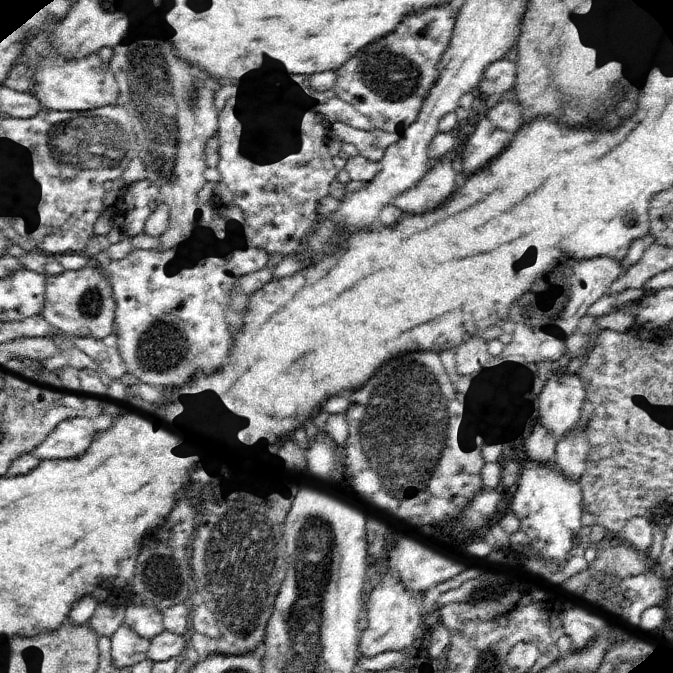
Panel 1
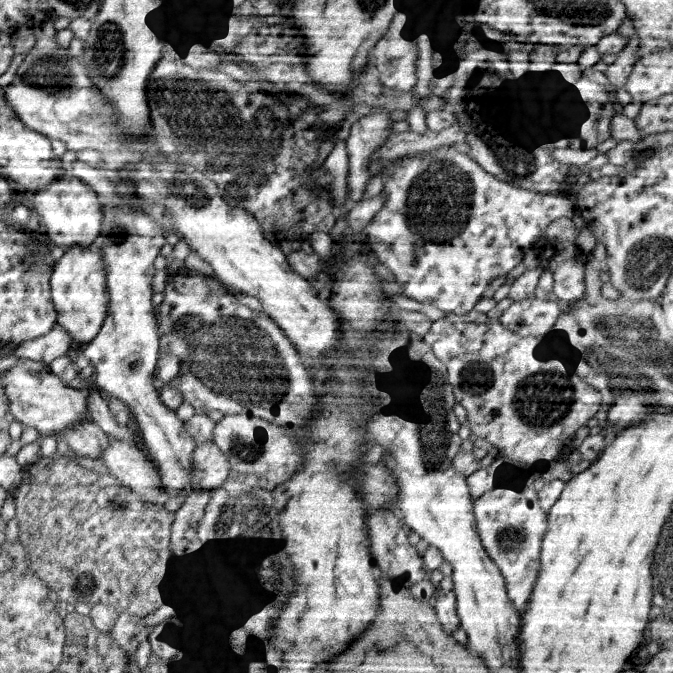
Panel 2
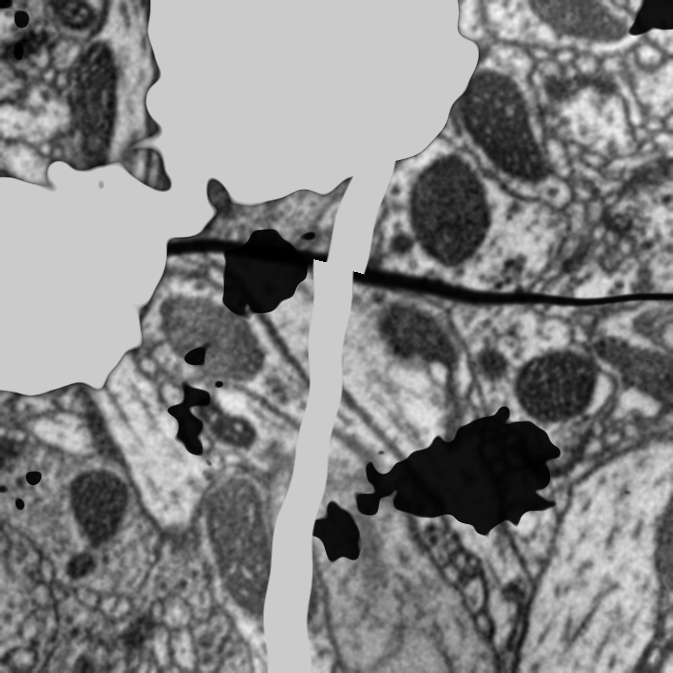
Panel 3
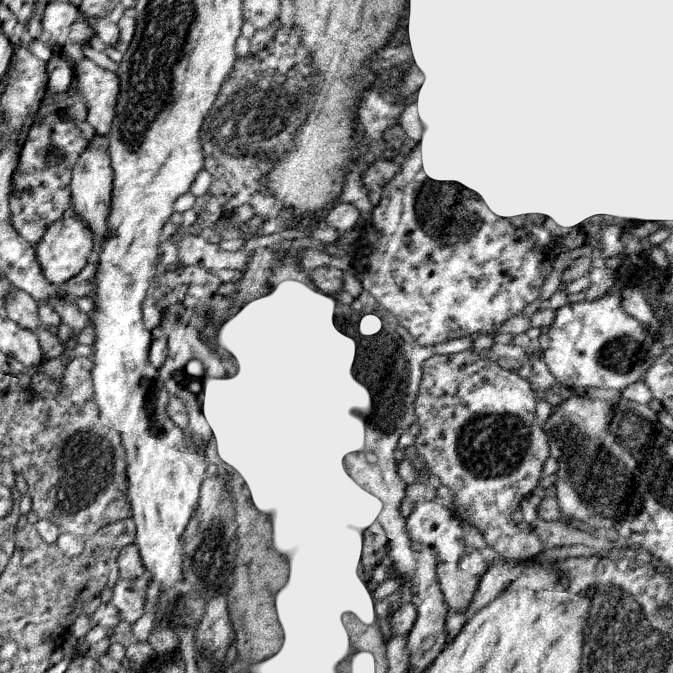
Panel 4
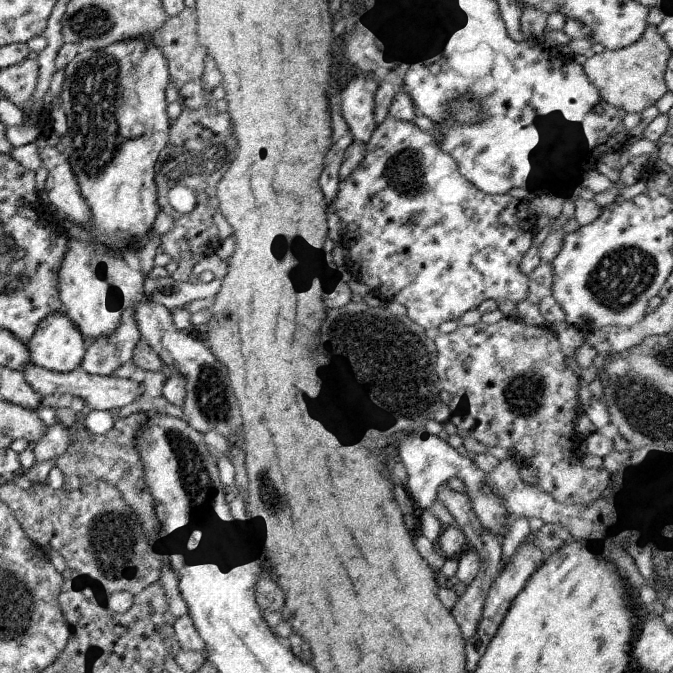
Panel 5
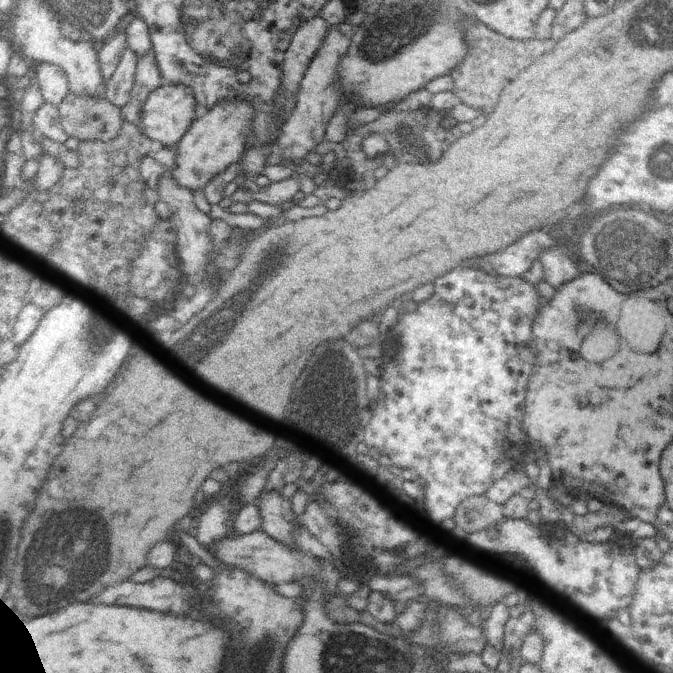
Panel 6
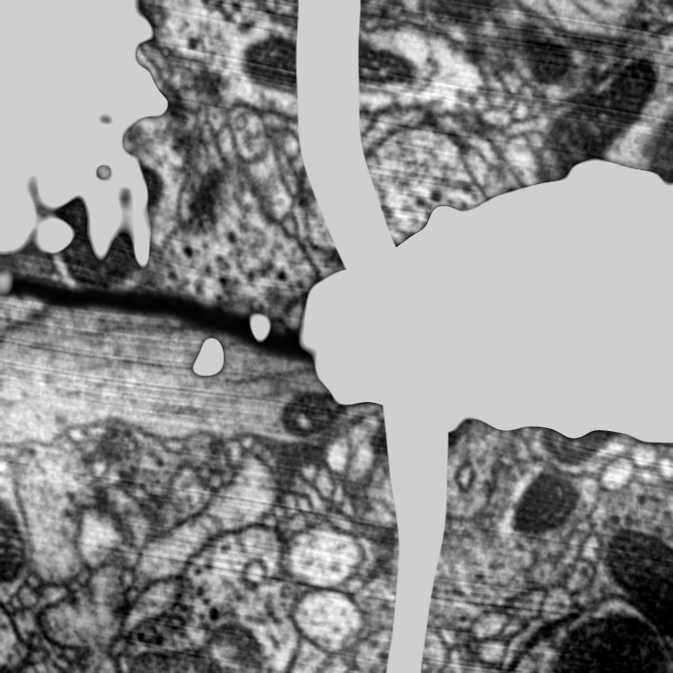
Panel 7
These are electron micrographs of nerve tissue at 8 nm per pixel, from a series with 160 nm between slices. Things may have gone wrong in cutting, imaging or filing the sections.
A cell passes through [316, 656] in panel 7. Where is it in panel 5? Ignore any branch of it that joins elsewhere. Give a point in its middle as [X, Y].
[99, 393]

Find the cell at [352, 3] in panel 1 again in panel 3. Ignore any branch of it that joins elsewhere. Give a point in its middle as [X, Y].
[587, 623]

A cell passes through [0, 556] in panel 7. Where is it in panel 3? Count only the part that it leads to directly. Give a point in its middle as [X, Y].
[76, 2]

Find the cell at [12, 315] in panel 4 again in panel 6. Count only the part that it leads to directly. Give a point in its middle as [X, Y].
[119, 85]

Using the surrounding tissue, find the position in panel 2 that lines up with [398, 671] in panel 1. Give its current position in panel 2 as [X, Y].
[24, 171]

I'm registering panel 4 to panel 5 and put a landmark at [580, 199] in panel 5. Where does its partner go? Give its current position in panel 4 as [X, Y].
[596, 268]

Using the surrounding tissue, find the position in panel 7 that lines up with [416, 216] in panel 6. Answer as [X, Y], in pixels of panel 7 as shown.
[182, 374]

